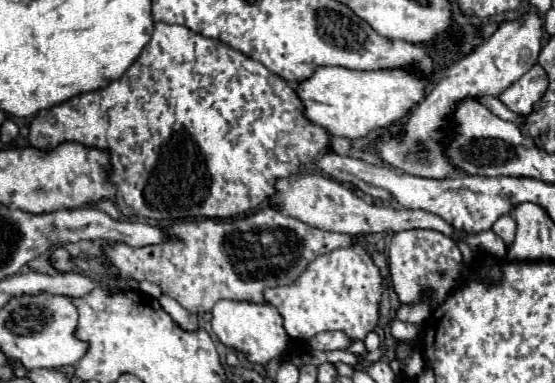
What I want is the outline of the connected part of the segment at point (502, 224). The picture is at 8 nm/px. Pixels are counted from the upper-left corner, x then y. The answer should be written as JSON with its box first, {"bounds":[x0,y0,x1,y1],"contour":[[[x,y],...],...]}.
{"bounds":[492,216,516,248],"contour":[[[502,216],[502,218],[498,218],[492,228],[494,228],[494,232],[506,242],[506,246],[510,248],[512,242],[514,242],[514,236],[516,236],[516,222],[512,220],[512,216]]]}

